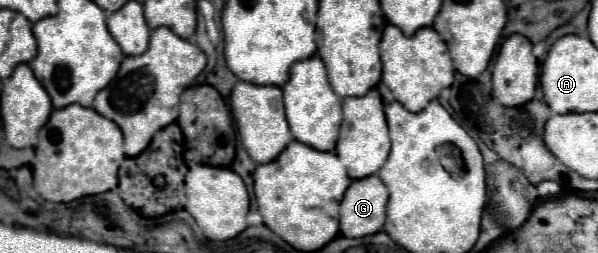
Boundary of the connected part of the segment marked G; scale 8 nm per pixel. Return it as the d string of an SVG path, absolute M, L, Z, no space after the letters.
M377 175L355 179L341 201L341 235L365 237L379 233L385 223L387 187Z

